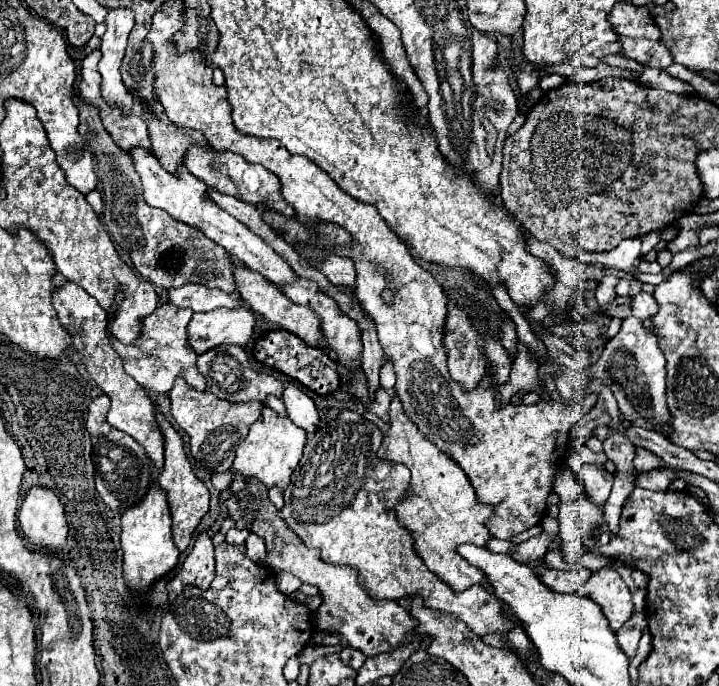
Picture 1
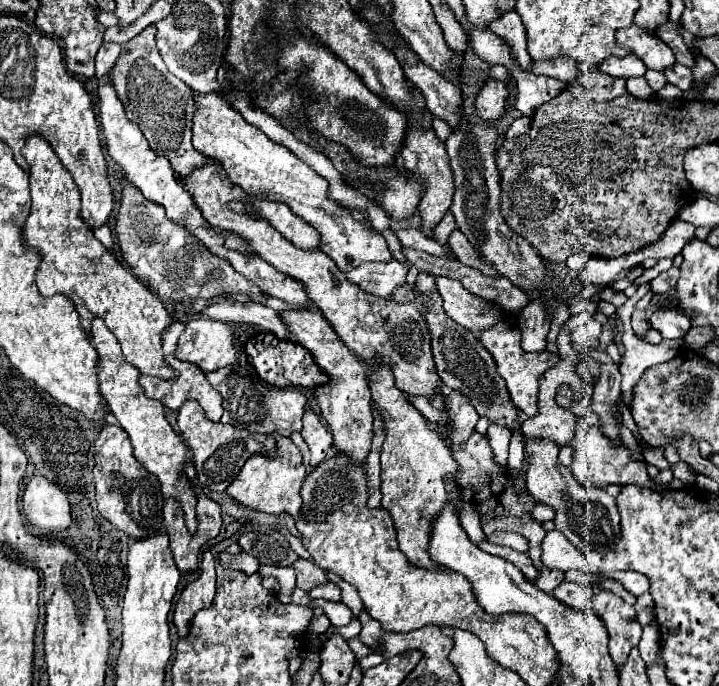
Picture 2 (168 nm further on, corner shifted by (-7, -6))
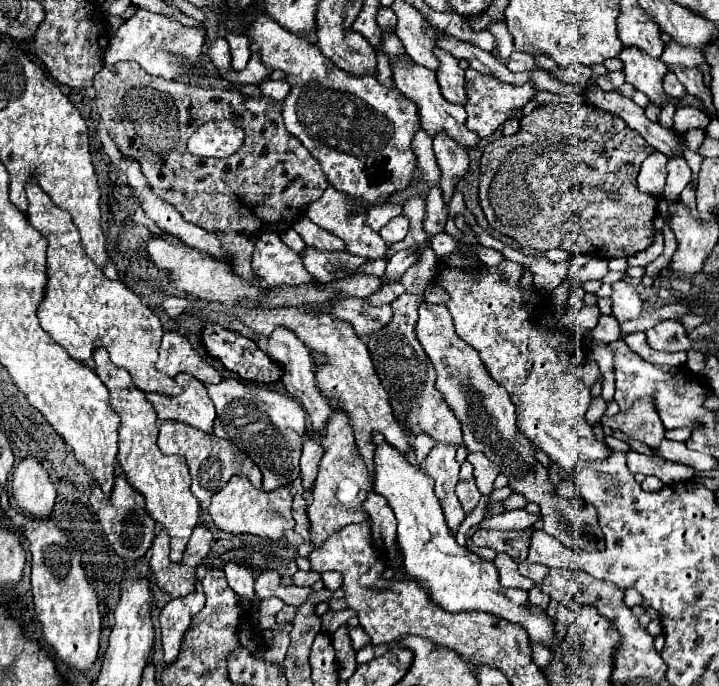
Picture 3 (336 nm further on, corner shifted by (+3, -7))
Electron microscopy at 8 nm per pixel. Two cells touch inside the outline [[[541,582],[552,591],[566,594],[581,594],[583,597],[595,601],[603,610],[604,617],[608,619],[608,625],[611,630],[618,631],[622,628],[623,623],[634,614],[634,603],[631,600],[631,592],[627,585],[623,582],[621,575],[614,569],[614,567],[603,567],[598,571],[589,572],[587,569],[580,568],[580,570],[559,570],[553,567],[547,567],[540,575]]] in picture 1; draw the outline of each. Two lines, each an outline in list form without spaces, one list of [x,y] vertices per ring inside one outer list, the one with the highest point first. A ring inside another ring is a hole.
[[[547,567],[540,575],[541,582],[552,591],[566,594],[579,594],[581,586],[587,582],[591,572],[587,569],[559,570]]]
[[[603,567],[591,572],[579,594],[595,601],[608,619],[611,630],[618,631],[634,614],[631,592],[614,567]]]

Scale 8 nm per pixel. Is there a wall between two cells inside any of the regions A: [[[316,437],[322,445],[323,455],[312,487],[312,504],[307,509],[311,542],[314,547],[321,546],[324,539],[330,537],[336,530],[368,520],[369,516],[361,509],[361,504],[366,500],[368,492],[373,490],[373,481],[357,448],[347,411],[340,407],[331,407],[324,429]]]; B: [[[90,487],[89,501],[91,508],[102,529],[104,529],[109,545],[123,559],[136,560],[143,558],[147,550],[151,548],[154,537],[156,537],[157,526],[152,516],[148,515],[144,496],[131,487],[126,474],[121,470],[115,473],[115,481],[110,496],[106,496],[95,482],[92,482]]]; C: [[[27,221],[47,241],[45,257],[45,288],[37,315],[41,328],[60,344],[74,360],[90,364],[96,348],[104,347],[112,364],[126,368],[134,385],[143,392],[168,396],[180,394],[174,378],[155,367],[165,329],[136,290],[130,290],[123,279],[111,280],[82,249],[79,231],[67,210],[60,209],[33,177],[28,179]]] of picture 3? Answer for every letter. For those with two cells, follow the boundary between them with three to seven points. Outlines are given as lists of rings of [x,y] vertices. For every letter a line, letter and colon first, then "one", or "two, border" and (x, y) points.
A: one
B: one
C: one

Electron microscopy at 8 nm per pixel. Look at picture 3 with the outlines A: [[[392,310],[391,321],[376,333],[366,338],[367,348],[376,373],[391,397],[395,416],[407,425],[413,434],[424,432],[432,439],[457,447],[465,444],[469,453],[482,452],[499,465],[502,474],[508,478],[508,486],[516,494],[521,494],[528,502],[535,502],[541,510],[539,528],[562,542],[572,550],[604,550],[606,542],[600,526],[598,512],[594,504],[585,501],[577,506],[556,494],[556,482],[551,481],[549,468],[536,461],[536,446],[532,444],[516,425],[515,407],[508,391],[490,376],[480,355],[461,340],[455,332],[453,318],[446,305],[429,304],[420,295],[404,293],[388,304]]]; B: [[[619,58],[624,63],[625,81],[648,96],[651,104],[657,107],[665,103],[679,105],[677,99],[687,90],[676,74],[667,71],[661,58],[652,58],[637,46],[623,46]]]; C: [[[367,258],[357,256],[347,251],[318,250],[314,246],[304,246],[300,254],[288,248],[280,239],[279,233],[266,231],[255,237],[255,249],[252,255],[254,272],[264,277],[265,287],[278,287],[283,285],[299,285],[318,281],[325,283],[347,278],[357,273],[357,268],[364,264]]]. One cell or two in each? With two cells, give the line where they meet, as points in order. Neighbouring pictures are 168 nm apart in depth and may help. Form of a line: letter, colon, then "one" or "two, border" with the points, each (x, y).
A: two, border (422, 298), (416, 308), (415, 336), (435, 372), (435, 387), (458, 420), (464, 443)
B: two, border (667, 71), (661, 80), (662, 88), (676, 99)
C: two, border (299, 255), (303, 267), (315, 280)

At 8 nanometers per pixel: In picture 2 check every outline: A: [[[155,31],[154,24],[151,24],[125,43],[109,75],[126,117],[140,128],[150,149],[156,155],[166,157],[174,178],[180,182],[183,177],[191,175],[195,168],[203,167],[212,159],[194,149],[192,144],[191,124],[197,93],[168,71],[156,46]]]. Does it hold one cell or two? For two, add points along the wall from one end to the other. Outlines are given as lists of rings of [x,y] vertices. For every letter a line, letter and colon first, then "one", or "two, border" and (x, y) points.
A: one

